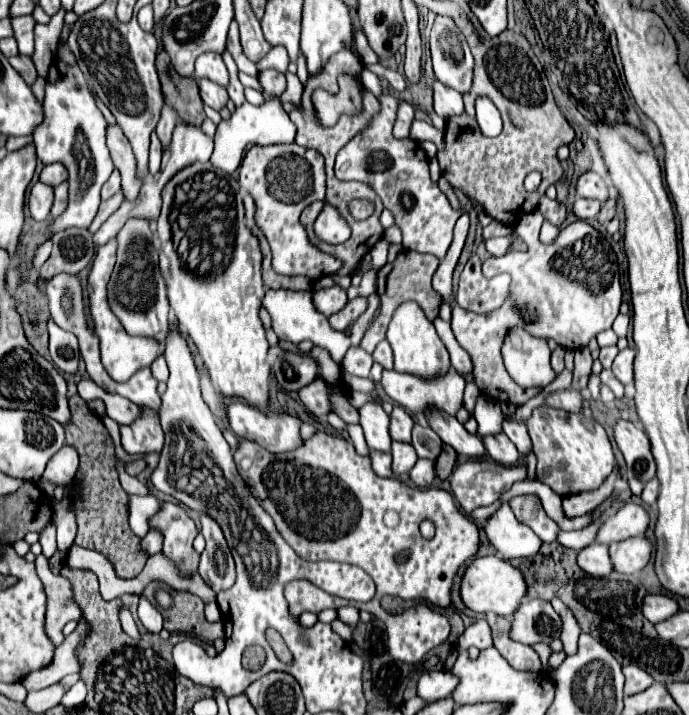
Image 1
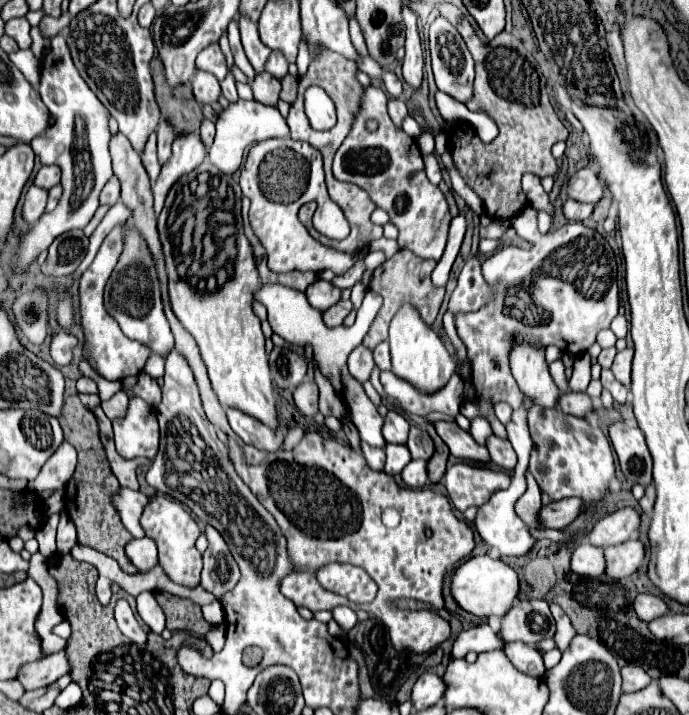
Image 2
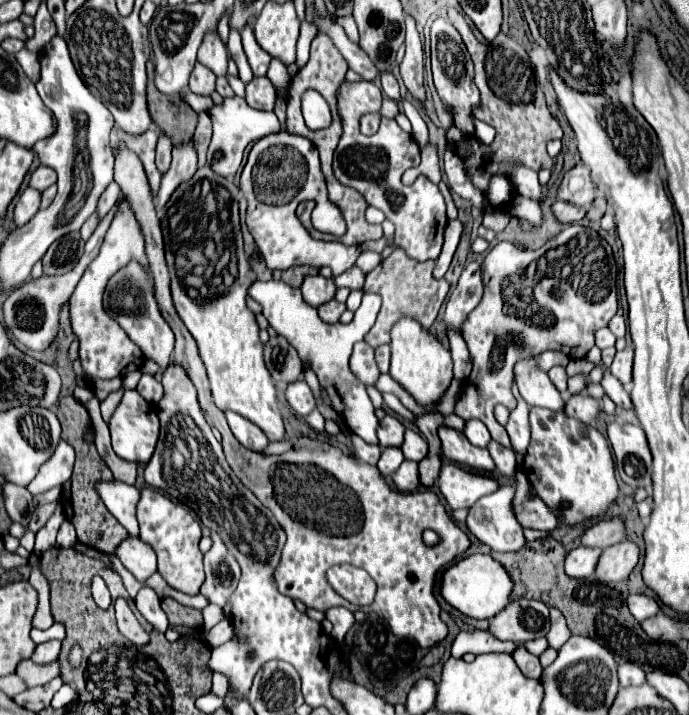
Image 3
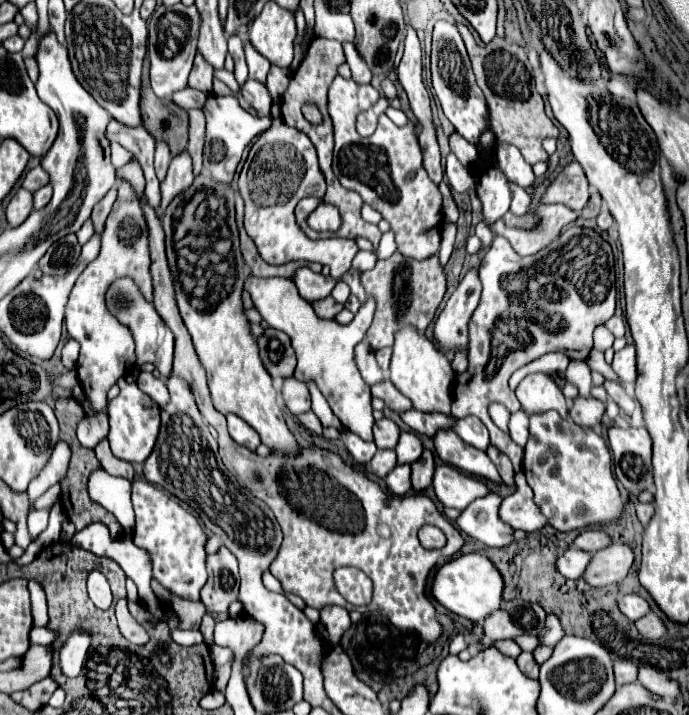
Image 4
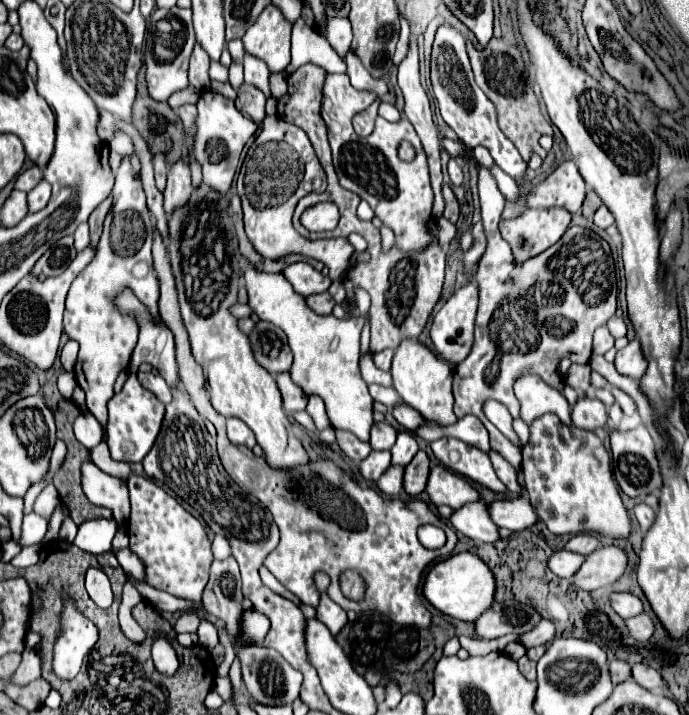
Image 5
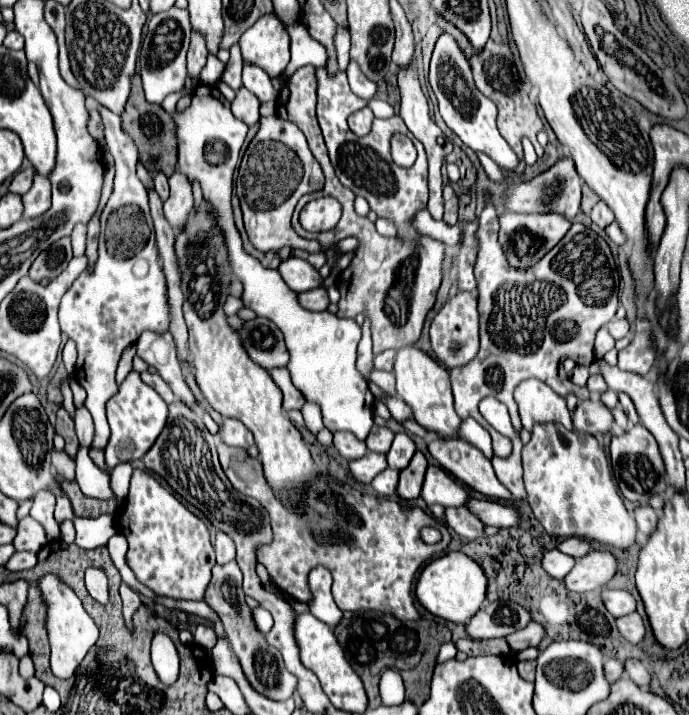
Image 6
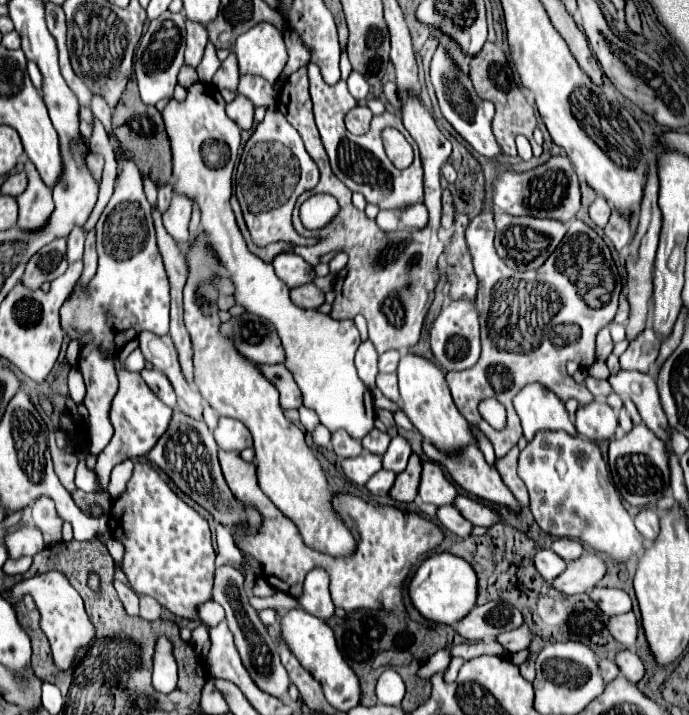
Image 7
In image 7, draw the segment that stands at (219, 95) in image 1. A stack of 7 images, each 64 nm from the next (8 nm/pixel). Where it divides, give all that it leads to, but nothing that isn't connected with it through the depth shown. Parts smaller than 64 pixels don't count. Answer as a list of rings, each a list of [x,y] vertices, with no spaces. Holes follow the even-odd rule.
[[[186,20],[186,28],[188,28],[188,34],[186,34],[186,56],[184,56],[184,60],[190,68],[198,68],[200,58],[204,56],[204,48],[208,44],[208,32],[202,24],[196,24],[190,20]]]

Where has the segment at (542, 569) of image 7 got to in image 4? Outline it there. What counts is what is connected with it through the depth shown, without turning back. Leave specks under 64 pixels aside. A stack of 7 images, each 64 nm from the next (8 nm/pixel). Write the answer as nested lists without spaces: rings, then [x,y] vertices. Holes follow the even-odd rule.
[[[568,548],[558,558],[558,570],[564,578],[582,578],[590,560],[592,560],[592,552],[584,552],[580,548]]]

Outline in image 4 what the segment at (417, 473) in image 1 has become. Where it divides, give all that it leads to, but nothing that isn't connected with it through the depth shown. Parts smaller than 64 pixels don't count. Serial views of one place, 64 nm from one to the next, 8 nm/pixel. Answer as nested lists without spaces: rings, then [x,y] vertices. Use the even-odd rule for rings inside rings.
[[[398,464],[384,480],[390,488],[390,492],[398,494],[398,496],[404,496],[404,494],[410,494],[412,492],[412,478],[410,478],[412,470],[410,470],[410,464]]]

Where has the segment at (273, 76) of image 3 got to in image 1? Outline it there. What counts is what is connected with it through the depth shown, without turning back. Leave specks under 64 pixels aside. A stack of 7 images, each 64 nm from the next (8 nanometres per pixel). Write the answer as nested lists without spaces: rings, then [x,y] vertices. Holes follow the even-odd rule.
[[[274,46],[274,48],[268,52],[268,56],[264,56],[260,62],[256,62],[258,72],[264,72],[266,68],[274,68],[274,70],[278,70],[278,72],[286,72],[288,64],[290,64],[288,52],[286,52],[286,48],[282,48],[282,46]]]

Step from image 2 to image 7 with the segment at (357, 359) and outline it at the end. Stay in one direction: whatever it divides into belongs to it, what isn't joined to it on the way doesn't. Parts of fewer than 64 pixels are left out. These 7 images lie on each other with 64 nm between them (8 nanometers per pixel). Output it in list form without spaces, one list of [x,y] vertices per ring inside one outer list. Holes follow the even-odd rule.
[[[378,374],[376,386],[386,398],[390,398],[394,402],[400,400],[400,394],[398,394],[398,388],[396,388],[396,374]]]

